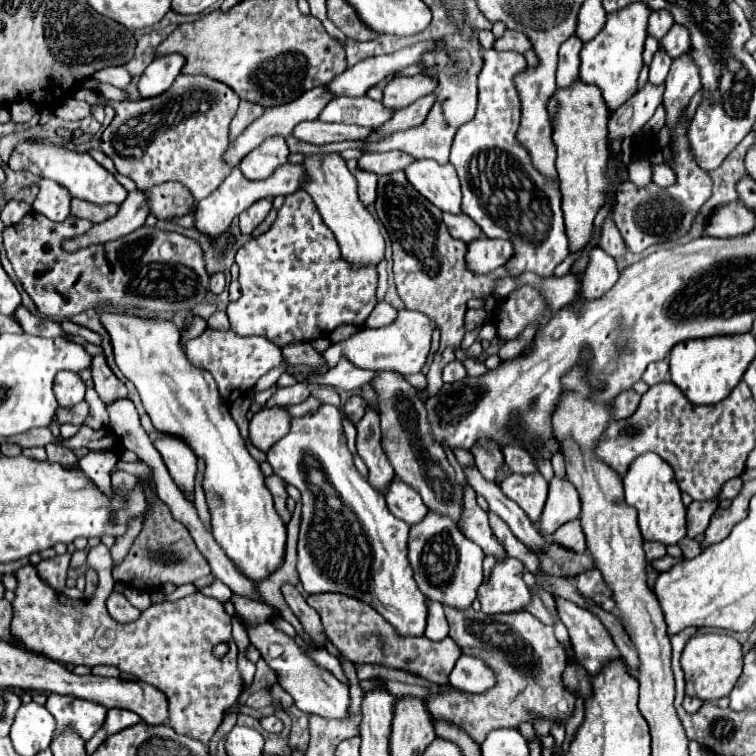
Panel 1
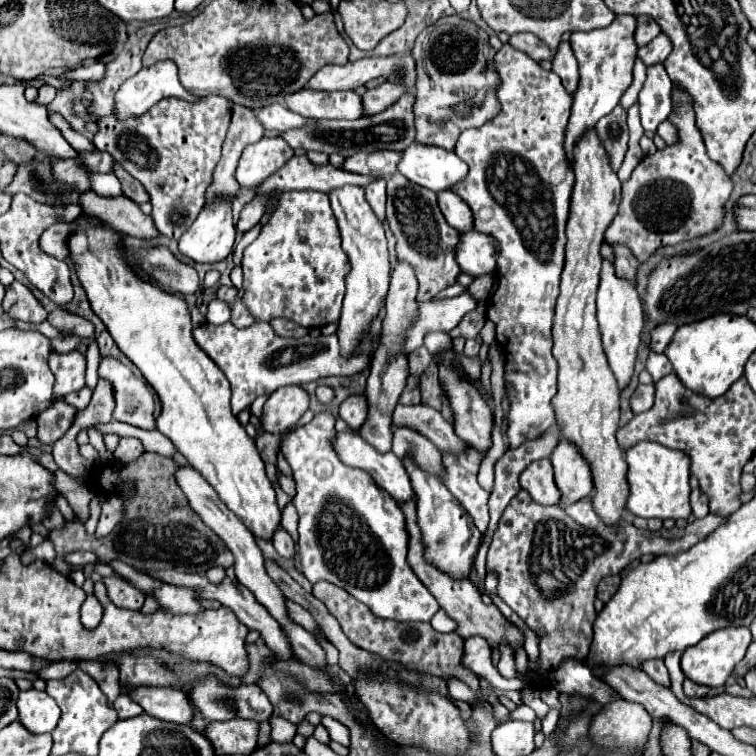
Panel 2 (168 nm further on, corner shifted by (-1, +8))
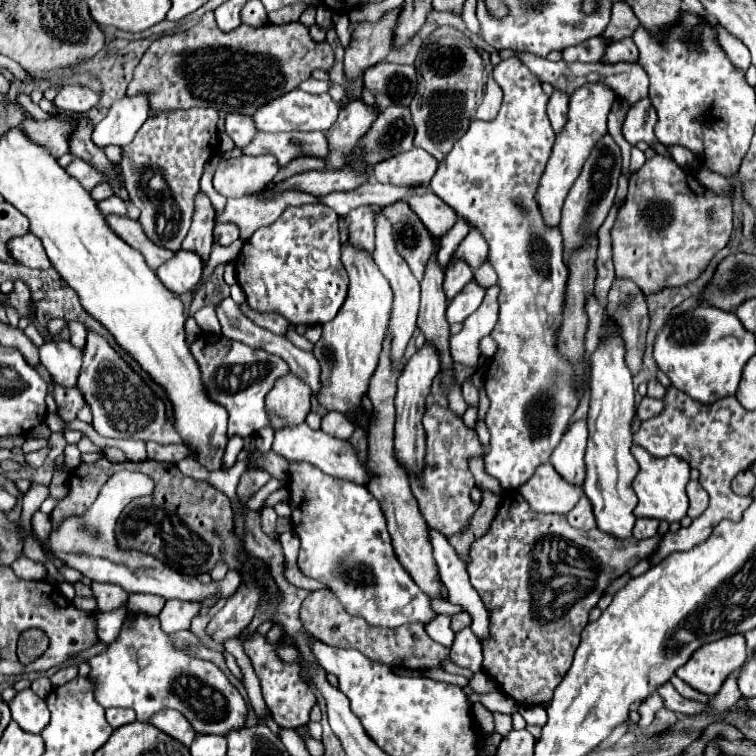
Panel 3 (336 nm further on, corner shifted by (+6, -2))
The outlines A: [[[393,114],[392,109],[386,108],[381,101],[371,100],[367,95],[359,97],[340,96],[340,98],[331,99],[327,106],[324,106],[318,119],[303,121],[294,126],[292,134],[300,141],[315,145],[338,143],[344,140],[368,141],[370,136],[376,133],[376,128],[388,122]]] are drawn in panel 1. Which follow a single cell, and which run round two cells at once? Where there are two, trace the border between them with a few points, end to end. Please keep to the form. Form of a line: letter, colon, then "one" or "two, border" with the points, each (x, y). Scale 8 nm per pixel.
A: two, border (318, 120), (351, 123), (375, 129)

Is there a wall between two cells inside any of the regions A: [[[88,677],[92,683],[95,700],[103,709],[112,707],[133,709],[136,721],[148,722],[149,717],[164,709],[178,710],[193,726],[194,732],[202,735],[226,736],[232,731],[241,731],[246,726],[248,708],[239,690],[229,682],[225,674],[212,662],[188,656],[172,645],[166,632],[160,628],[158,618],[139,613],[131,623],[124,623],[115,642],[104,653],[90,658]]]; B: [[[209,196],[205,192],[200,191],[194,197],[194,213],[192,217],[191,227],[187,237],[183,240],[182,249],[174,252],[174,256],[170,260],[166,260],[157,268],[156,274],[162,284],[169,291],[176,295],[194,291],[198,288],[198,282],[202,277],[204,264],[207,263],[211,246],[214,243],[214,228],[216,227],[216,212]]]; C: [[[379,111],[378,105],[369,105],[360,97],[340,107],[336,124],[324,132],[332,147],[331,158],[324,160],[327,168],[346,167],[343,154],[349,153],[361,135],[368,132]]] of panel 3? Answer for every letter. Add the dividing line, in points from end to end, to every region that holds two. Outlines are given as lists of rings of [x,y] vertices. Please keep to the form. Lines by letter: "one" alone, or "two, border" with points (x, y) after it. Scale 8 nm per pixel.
A: one
B: two, border (182, 249), (194, 249), (203, 258), (204, 263)
C: one

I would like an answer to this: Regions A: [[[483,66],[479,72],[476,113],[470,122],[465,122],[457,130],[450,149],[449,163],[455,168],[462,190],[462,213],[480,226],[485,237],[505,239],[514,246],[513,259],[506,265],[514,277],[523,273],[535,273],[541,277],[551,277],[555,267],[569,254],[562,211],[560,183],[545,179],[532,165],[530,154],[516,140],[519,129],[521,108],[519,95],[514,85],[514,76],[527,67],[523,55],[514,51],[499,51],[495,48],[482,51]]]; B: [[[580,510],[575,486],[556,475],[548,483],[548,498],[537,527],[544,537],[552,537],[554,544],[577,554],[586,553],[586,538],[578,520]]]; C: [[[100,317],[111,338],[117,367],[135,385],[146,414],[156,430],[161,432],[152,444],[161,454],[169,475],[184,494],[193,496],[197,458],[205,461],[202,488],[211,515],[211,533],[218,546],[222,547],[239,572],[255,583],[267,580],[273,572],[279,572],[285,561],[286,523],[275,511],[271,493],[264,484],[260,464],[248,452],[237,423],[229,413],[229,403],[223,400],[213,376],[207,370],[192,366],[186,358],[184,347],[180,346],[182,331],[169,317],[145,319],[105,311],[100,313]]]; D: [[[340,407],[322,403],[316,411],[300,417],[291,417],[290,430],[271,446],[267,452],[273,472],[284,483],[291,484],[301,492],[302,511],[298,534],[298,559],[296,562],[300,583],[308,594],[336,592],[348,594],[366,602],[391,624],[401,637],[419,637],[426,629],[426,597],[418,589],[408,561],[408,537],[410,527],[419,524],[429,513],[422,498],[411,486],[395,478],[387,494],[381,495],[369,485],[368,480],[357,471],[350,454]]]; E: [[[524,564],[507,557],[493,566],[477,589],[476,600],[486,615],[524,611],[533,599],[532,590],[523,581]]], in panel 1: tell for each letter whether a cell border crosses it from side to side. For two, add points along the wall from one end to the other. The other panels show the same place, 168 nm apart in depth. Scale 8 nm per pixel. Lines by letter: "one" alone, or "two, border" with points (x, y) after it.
A: one
B: two, border (577, 519), (571, 519), (561, 525), (552, 536)
C: two, border (161, 433), (178, 435), (198, 456)
D: two, border (384, 495), (384, 501), (388, 509), (410, 526)
E: one

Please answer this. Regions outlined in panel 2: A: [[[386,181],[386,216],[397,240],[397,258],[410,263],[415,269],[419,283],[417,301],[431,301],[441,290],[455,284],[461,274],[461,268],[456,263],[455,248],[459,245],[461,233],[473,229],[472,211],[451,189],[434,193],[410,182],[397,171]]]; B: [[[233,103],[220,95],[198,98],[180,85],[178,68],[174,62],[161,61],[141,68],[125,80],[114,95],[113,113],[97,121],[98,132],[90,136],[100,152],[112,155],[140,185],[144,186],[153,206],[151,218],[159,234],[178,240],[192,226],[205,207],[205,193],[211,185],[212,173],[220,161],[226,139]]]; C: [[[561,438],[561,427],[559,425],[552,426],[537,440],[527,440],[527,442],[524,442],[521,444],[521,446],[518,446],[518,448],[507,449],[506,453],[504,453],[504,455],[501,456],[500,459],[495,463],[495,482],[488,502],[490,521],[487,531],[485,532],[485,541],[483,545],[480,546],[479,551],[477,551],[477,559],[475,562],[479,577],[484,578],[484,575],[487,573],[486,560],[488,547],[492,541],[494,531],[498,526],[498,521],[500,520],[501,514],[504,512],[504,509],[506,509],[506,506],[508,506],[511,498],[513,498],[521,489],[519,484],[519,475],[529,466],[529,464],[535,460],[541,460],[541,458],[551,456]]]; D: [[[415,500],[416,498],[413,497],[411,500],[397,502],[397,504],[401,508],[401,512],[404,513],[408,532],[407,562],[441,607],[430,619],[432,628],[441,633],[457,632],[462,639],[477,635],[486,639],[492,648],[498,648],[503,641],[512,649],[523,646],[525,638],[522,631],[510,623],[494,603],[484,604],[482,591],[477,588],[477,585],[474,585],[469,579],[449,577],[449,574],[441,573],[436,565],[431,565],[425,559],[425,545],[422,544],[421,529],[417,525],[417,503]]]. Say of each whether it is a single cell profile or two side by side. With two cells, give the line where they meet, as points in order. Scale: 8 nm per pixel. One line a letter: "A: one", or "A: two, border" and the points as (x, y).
A: two, border (437, 193), (437, 206), (443, 218), (460, 233)
B: two, border (199, 98), (192, 101), (169, 95), (158, 100), (140, 116), (121, 120), (113, 113)
C: one
D: two, border (441, 607), (454, 620), (457, 631)

